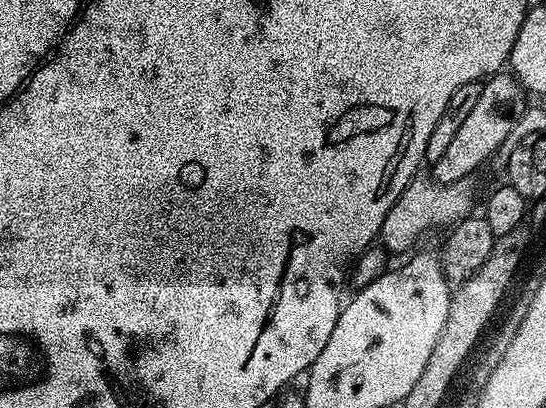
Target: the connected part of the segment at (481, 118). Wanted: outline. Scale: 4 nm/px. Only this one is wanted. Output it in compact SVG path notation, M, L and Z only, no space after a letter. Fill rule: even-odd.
M497 72L482 85L482 96L478 104L466 116L466 121L458 127L458 136L452 137L446 152L438 161L431 163L431 177L443 186L471 179L472 173L495 155L496 149L510 136L514 124L521 118L526 109L526 91L515 77L508 72Z

